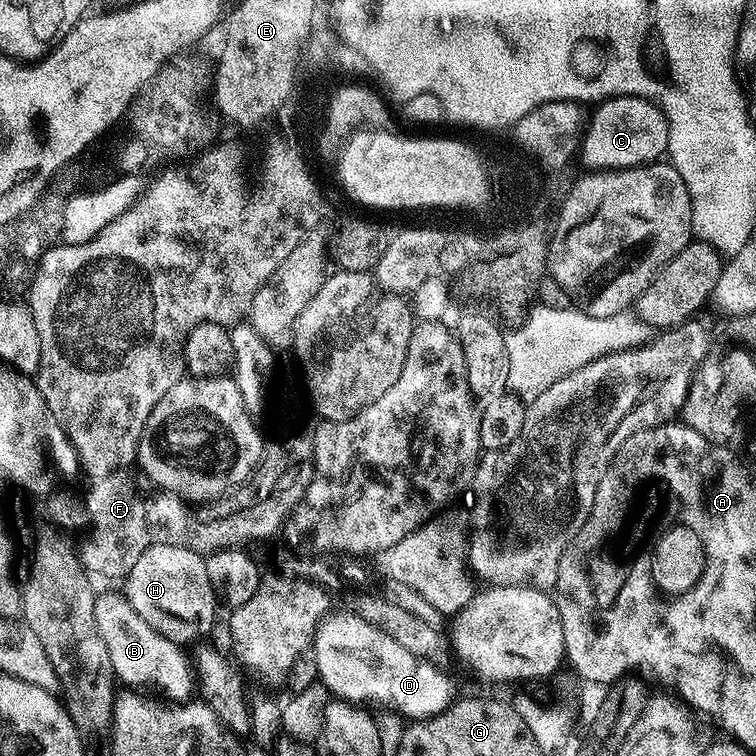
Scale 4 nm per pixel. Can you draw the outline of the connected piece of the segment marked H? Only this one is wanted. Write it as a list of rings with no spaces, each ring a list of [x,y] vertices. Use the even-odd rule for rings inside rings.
[[[150,546],[123,581],[122,591],[128,604],[134,606],[158,634],[181,646],[202,639],[216,620],[218,601],[206,574],[206,559],[182,546]]]

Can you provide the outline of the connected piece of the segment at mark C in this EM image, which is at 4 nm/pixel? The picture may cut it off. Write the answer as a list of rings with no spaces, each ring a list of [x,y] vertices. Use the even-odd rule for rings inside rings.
[[[614,96],[601,99],[593,108],[596,109],[589,120],[587,117],[578,144],[578,160],[580,156],[588,170],[618,172],[642,168],[645,164],[657,163],[667,153],[668,123],[664,111],[652,101],[641,96]]]

